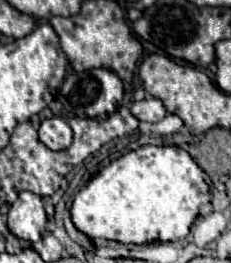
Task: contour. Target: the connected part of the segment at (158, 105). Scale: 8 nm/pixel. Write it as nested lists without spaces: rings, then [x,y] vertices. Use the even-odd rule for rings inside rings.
[[[146,95],[146,99],[142,99],[142,101],[134,101],[132,107],[130,107],[130,111],[132,111],[132,115],[136,119],[150,121],[150,123],[160,121],[166,115],[166,109],[164,109],[162,101],[156,99],[156,97],[152,97],[152,95]]]

